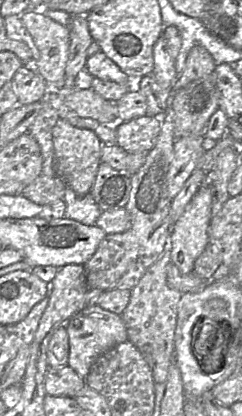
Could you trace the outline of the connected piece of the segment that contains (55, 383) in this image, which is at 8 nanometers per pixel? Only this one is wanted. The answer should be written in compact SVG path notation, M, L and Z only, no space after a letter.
M48 366L44 376L44 387L48 395L74 397L86 386L85 378L79 376L71 367L54 368Z

